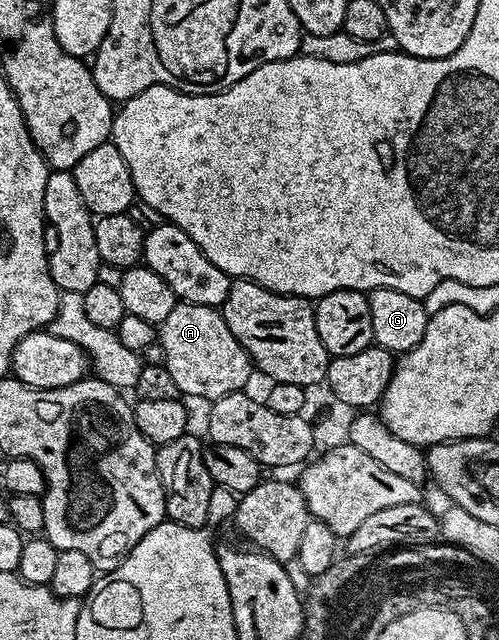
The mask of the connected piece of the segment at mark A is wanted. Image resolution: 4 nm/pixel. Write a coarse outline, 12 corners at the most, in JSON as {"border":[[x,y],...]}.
{"border":[[176,301],[158,323],[180,395],[238,394],[251,357],[213,306]]}

